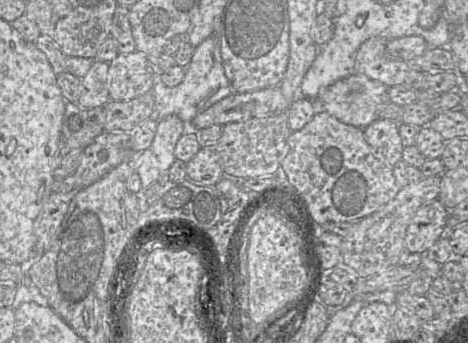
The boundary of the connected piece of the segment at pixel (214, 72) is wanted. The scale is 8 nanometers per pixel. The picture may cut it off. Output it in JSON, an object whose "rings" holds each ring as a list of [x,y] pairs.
{"rings":[[[213,35],[195,47],[191,62],[185,71],[183,81],[176,87],[167,87],[156,77],[151,91],[156,103],[156,115],[153,119],[160,120],[175,115],[191,126],[197,115],[234,93],[225,74],[218,40]]]}

